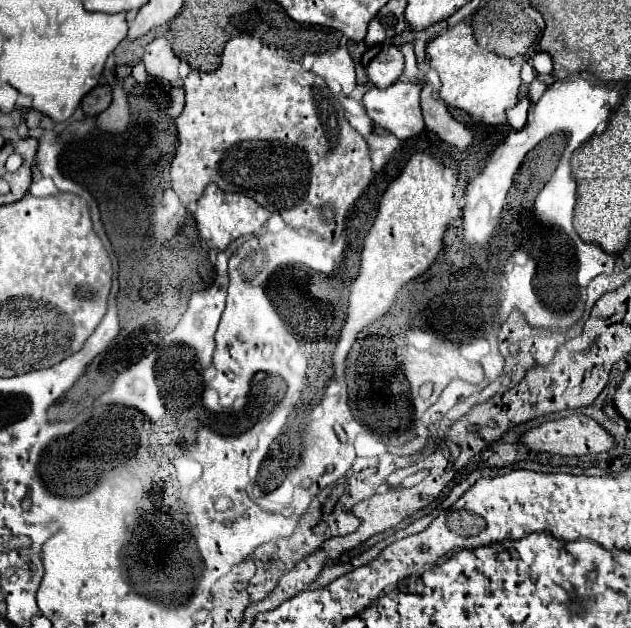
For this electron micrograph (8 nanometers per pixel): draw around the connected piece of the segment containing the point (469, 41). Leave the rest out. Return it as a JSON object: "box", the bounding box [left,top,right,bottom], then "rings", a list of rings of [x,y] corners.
{"box":[427,18,527,126],"rings":[[[465,18],[465,22],[455,24],[453,28],[435,36],[427,44],[427,58],[431,60],[429,62],[431,68],[439,72],[439,78],[441,78],[439,98],[447,106],[465,110],[471,118],[483,124],[491,124],[491,126],[507,124],[505,110],[513,108],[519,100],[517,98],[519,84],[521,84],[519,72],[527,56],[505,58],[479,46],[473,26],[471,26],[471,18]]]}

